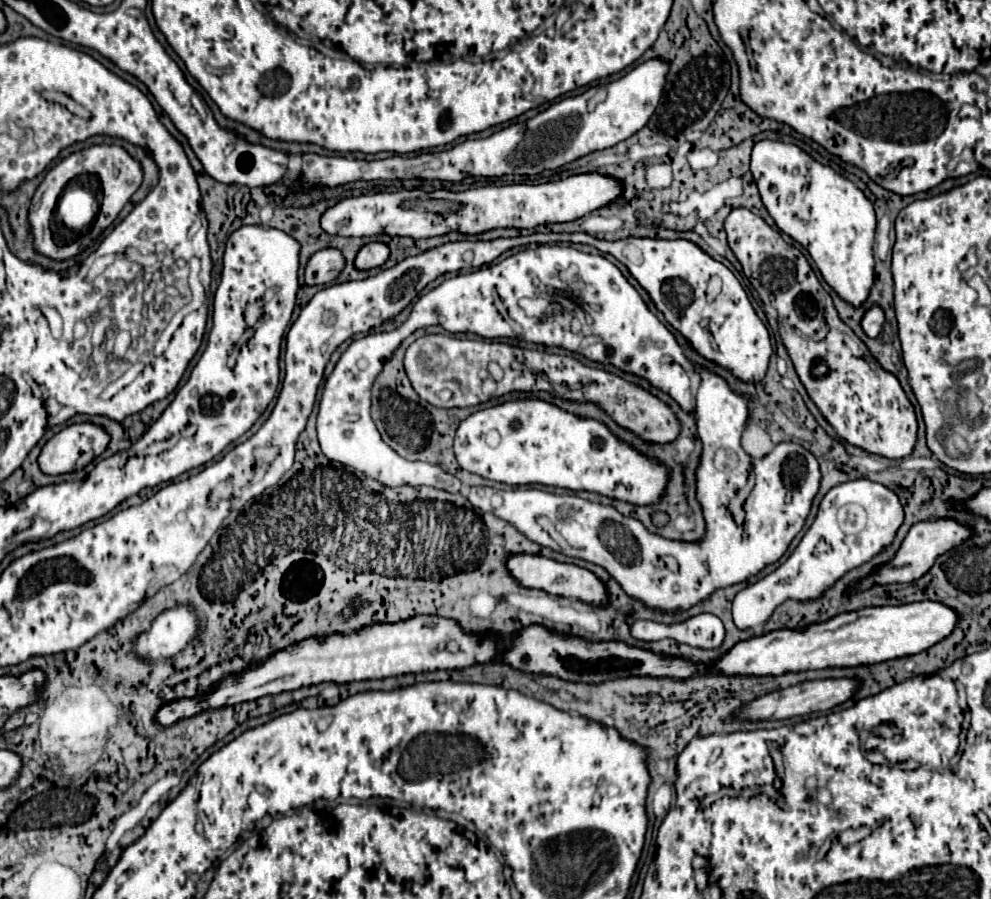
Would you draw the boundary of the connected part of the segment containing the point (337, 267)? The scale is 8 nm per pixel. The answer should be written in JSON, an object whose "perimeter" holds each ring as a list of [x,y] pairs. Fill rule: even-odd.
{"perimeter":[[[324,248],[312,254],[306,266],[306,284],[328,284],[344,270],[344,254],[338,248]]]}

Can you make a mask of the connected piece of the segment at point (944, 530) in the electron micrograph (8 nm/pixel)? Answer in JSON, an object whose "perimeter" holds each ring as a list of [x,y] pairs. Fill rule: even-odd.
{"perimeter":[[[938,518],[938,520],[924,520],[924,522],[918,522],[910,528],[906,540],[902,542],[896,558],[882,566],[882,572],[878,572],[878,584],[888,584],[888,582],[912,582],[912,580],[918,580],[922,578],[936,562],[936,558],[944,552],[950,552],[952,548],[960,546],[962,542],[970,540],[974,536],[972,528],[964,522],[958,522],[954,518]]]}

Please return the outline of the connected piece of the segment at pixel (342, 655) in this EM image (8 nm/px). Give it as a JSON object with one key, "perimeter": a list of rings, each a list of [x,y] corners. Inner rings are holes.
{"perimeter":[[[418,616],[414,620],[406,620],[402,624],[374,624],[374,628],[362,628],[362,632],[354,634],[334,634],[328,636],[326,640],[304,640],[302,644],[294,644],[294,648],[280,650],[272,654],[268,660],[264,660],[260,666],[248,668],[246,672],[238,676],[230,676],[222,680],[212,694],[198,696],[194,700],[176,700],[174,704],[166,704],[164,708],[158,710],[158,724],[170,726],[186,716],[194,716],[200,710],[208,708],[220,708],[220,706],[230,706],[246,700],[256,700],[266,694],[280,694],[286,690],[298,690],[302,686],[310,684],[322,684],[322,682],[356,682],[356,680],[376,680],[376,678],[388,678],[388,676],[402,676],[402,674],[412,674],[412,672],[430,672],[430,670],[440,670],[440,668],[454,668],[462,670],[466,666],[472,666],[476,662],[490,662],[496,656],[496,644],[494,638],[476,638],[468,636],[460,630],[460,626],[452,620],[440,618],[440,616]],[[452,640],[452,648],[446,648],[446,644]]]}

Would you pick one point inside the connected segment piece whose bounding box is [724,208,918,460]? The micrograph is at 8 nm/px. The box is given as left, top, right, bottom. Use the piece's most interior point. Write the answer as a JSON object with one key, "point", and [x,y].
{"point":[866,405]}

